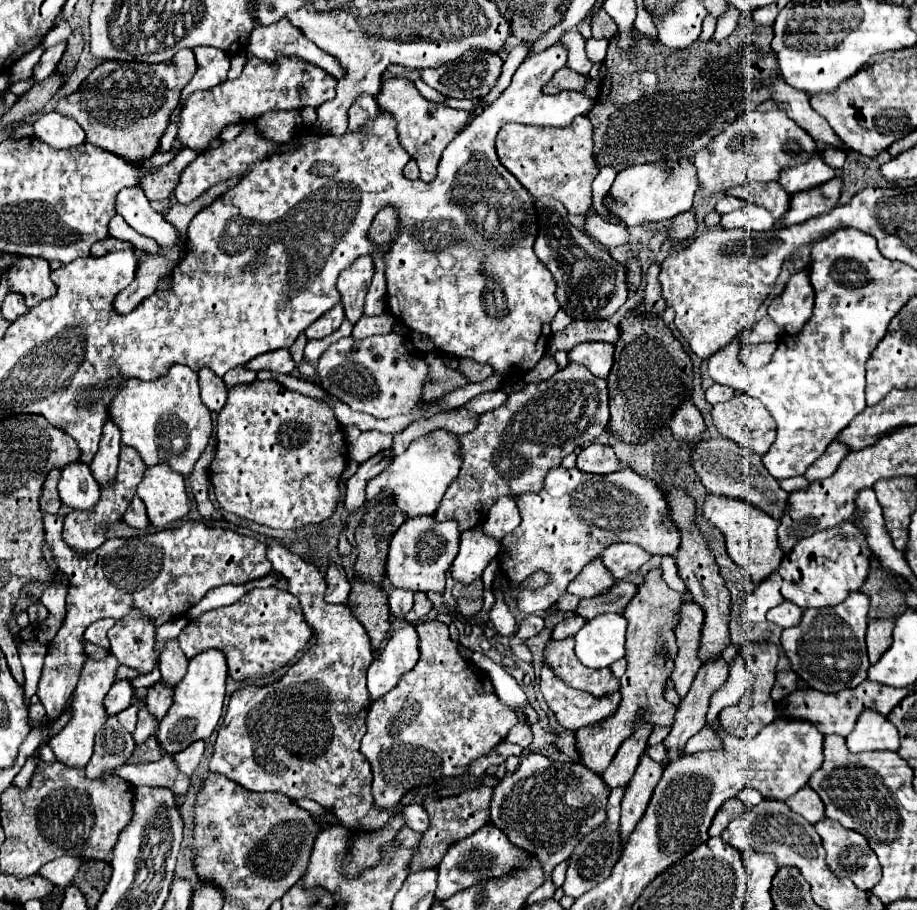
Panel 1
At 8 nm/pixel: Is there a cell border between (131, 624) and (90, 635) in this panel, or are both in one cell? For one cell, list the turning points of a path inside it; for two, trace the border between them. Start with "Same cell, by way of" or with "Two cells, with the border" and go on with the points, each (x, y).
Two cells, with the border (109, 650), (110, 642), (107, 634), (108, 631), (113, 627), (113, 624), (116, 624), (116, 621)

